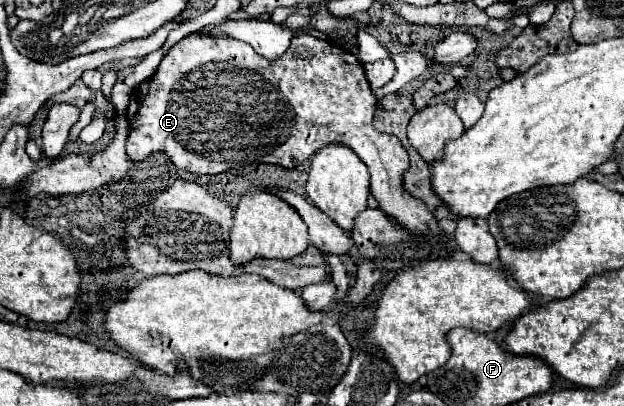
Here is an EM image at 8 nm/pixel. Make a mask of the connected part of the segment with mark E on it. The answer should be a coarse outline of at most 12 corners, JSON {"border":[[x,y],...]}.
{"border":[[191,33],[131,89],[129,157],[287,169],[339,143],[421,235],[409,157],[361,61]]}

